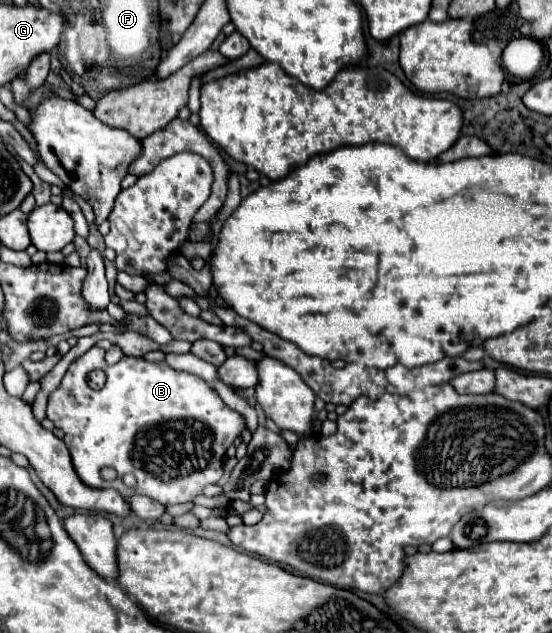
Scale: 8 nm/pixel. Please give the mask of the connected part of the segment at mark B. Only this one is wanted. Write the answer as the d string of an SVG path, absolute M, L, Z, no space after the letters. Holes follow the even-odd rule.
M100 347L88 349L82 357L78 357L76 361L70 363L70 367L68 367L64 379L62 379L62 385L60 385L58 389L54 389L54 391L48 395L48 413L46 413L46 417L48 417L56 427L60 427L60 429L64 431L64 441L66 441L66 447L70 449L72 465L74 465L76 473L78 473L78 477L80 477L80 481L82 481L84 485L88 485L88 487L92 487L92 489L108 489L108 487L112 487L112 489L116 489L120 495L124 495L124 499L128 499L128 497L134 495L134 493L146 495L146 497L150 497L150 499L154 499L154 501L158 501L158 503L162 503L162 505L188 503L188 501L192 501L196 495L202 493L204 485L208 485L208 483L218 483L218 479L222 477L222 459L224 459L224 453L226 453L226 449L234 443L234 439L242 433L242 429L244 429L244 425L246 425L246 423L244 423L244 417L242 417L240 413L232 411L230 407L226 407L224 401L222 401L222 399L218 397L218 393L214 391L214 387L210 387L210 385L208 385L206 381L202 381L200 377L196 377L196 375L192 375L192 373L176 371L176 369L172 369L166 361L150 363L150 361L144 361L142 357L122 357L116 365L108 365L108 363L104 361L104 349L100 349ZM92 369L102 369L102 371L106 373L106 385L104 385L100 391L90 389L88 383L86 383L86 375L88 375ZM102 467L114 467L114 469L118 471L118 479L116 479L116 481L106 481L106 479L102 479L102 475L100 475ZM126 473L132 473L132 475L138 479L138 485L136 485L134 489L130 489L130 487L124 485L122 477L124 477Z

